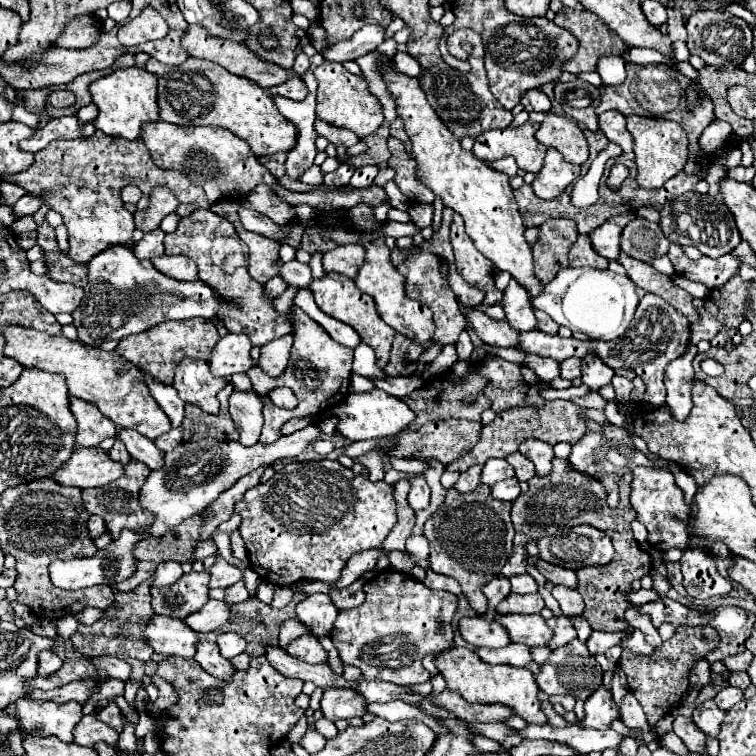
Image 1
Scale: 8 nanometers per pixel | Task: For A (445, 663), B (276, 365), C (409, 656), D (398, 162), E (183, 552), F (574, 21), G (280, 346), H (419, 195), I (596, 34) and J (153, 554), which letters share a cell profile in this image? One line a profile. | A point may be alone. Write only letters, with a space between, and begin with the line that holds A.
A
B G
C
D H
E J
F I

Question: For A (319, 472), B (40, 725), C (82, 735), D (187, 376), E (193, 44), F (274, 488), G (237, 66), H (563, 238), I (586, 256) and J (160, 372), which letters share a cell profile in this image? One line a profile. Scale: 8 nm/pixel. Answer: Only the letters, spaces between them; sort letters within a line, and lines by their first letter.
A F
B
C
D
E G
H
I
J

